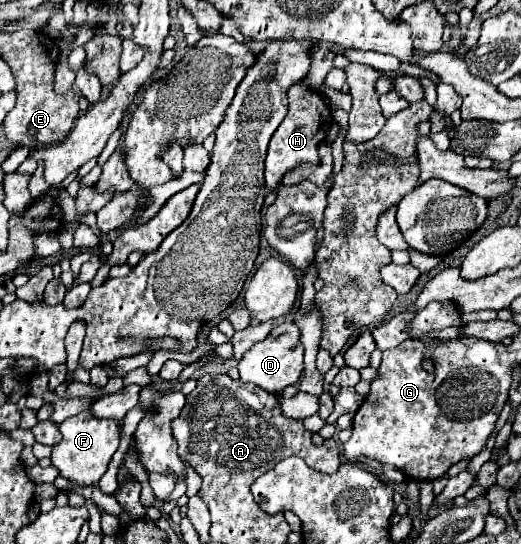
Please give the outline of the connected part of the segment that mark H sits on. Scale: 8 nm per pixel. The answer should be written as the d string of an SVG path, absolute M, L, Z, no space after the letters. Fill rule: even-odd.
M304 82L294 84L288 90L288 96L290 96L288 114L286 114L284 122L278 126L278 130L274 132L274 136L270 140L270 146L268 146L268 154L266 154L264 178L266 178L266 188L270 192L278 190L280 184L282 184L282 178L288 172L292 172L296 166L300 166L302 162L312 162L312 164L320 162L318 146L326 138L326 132L328 132L330 122L332 122L328 104L320 98L320 94L310 90Z

